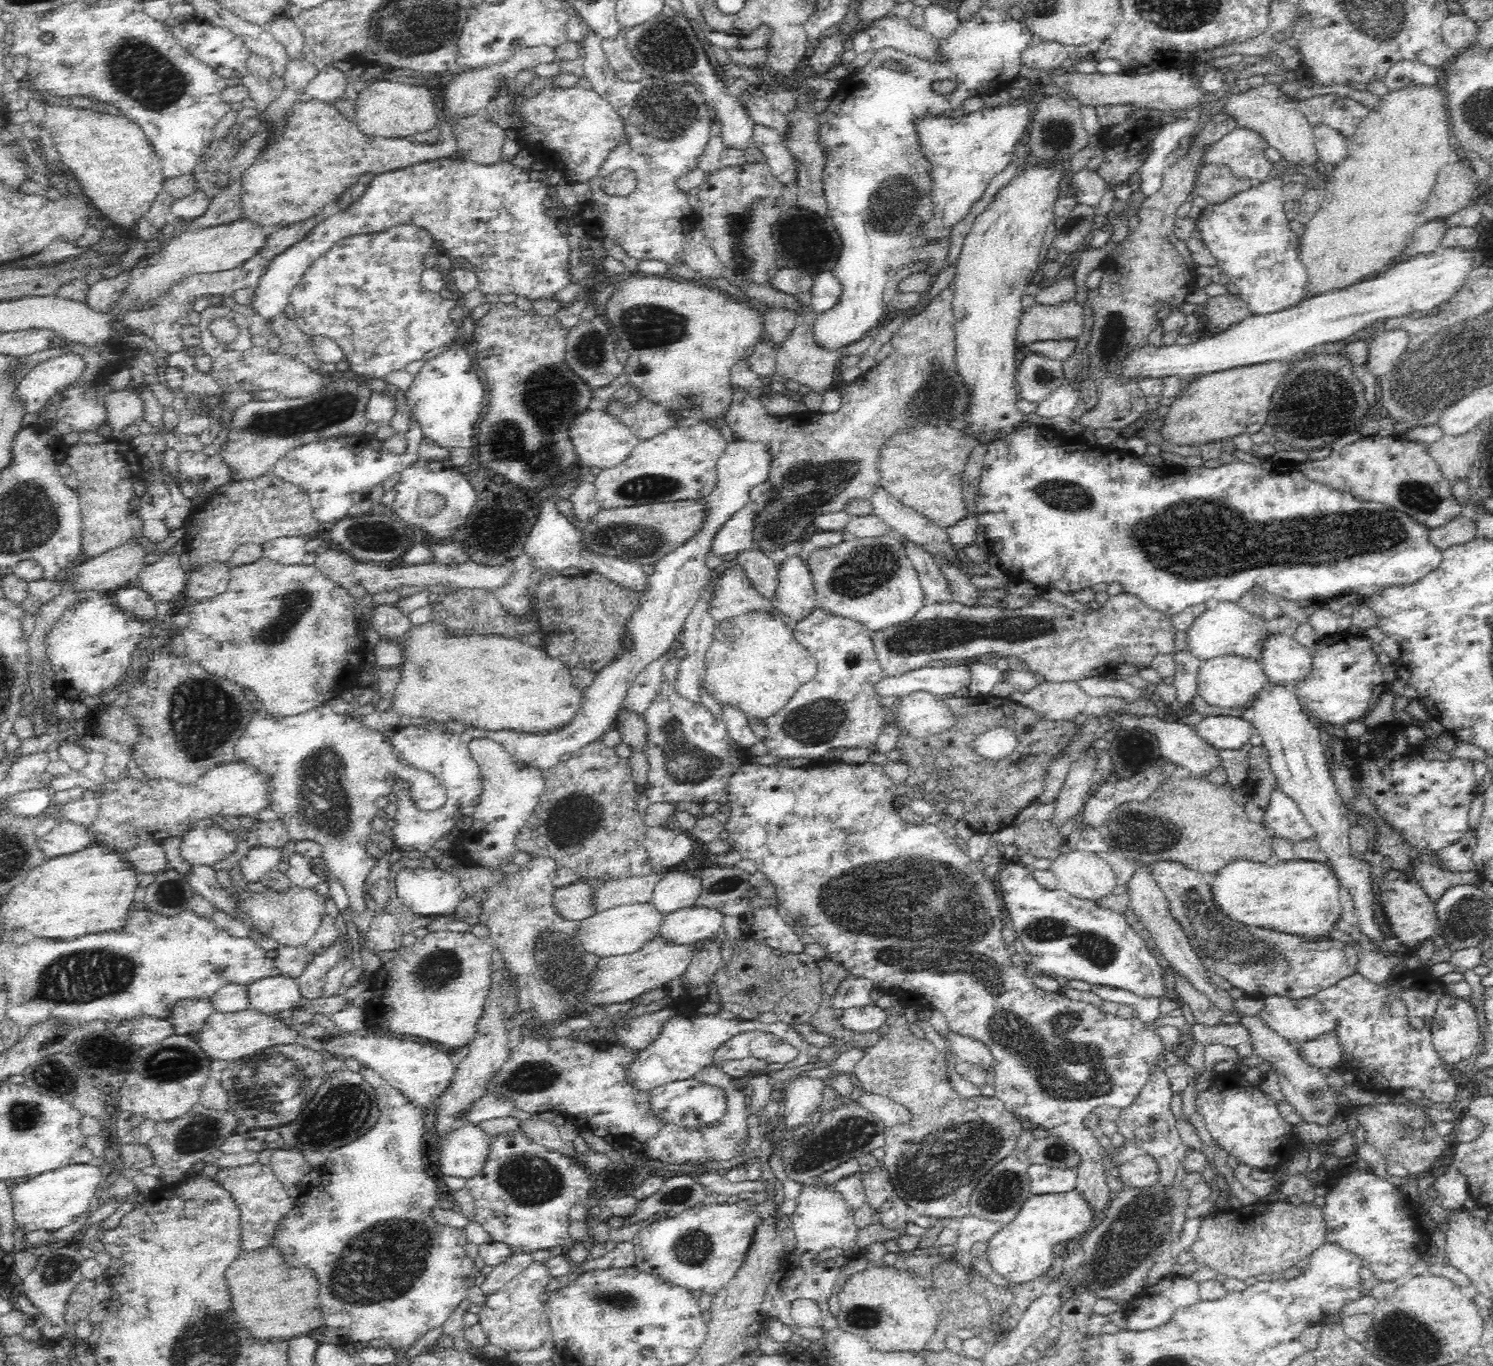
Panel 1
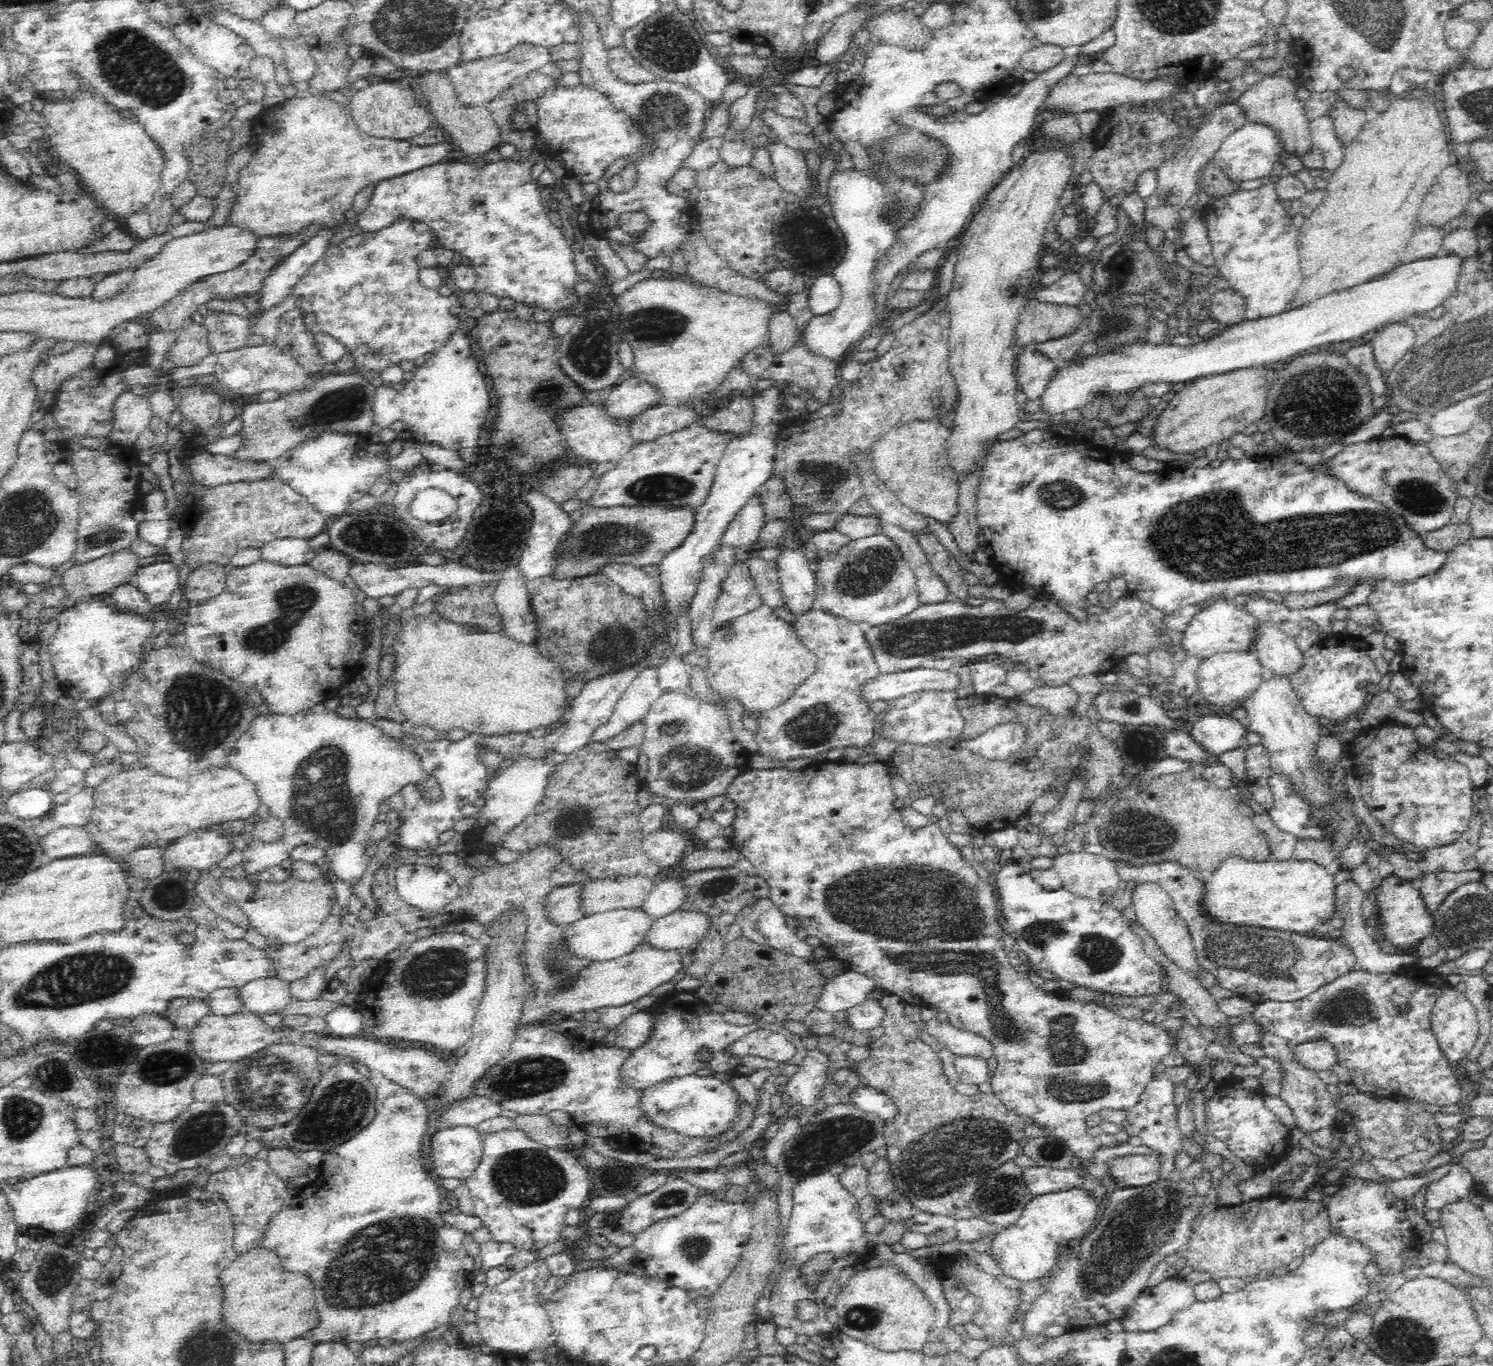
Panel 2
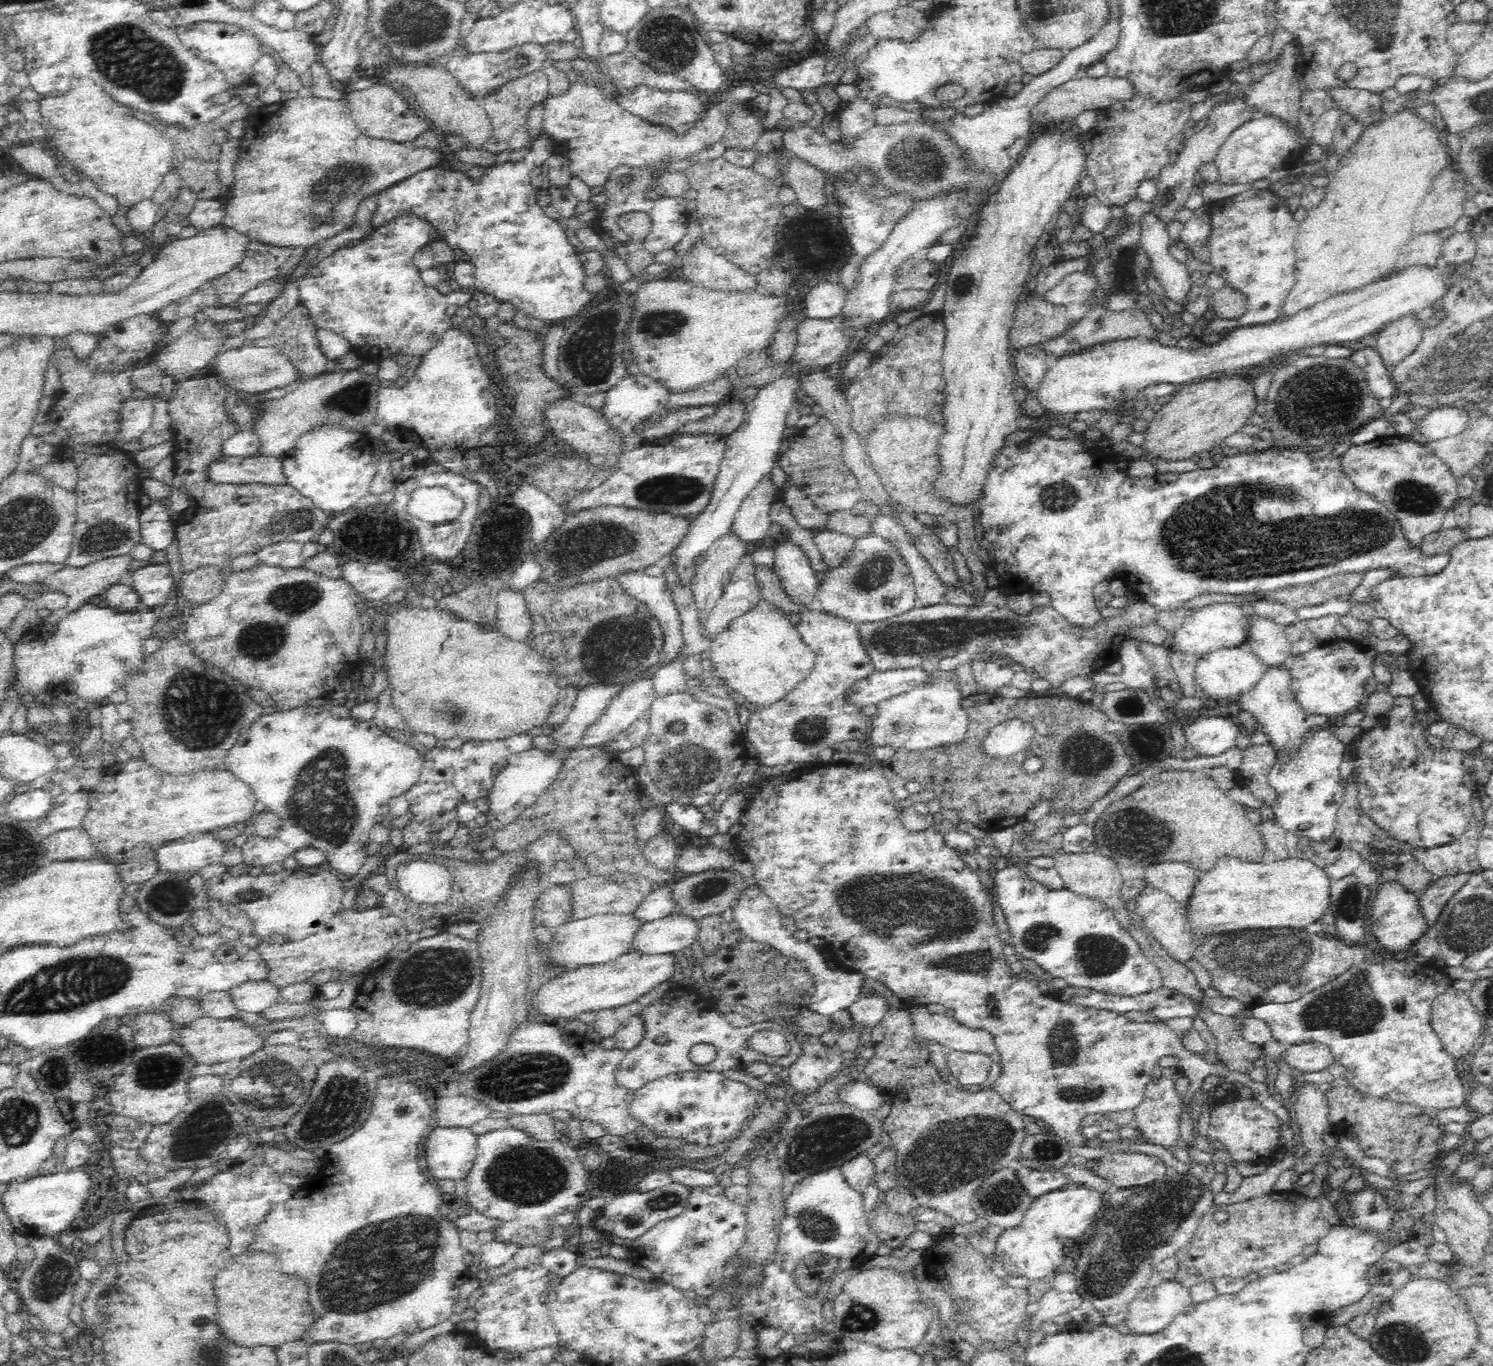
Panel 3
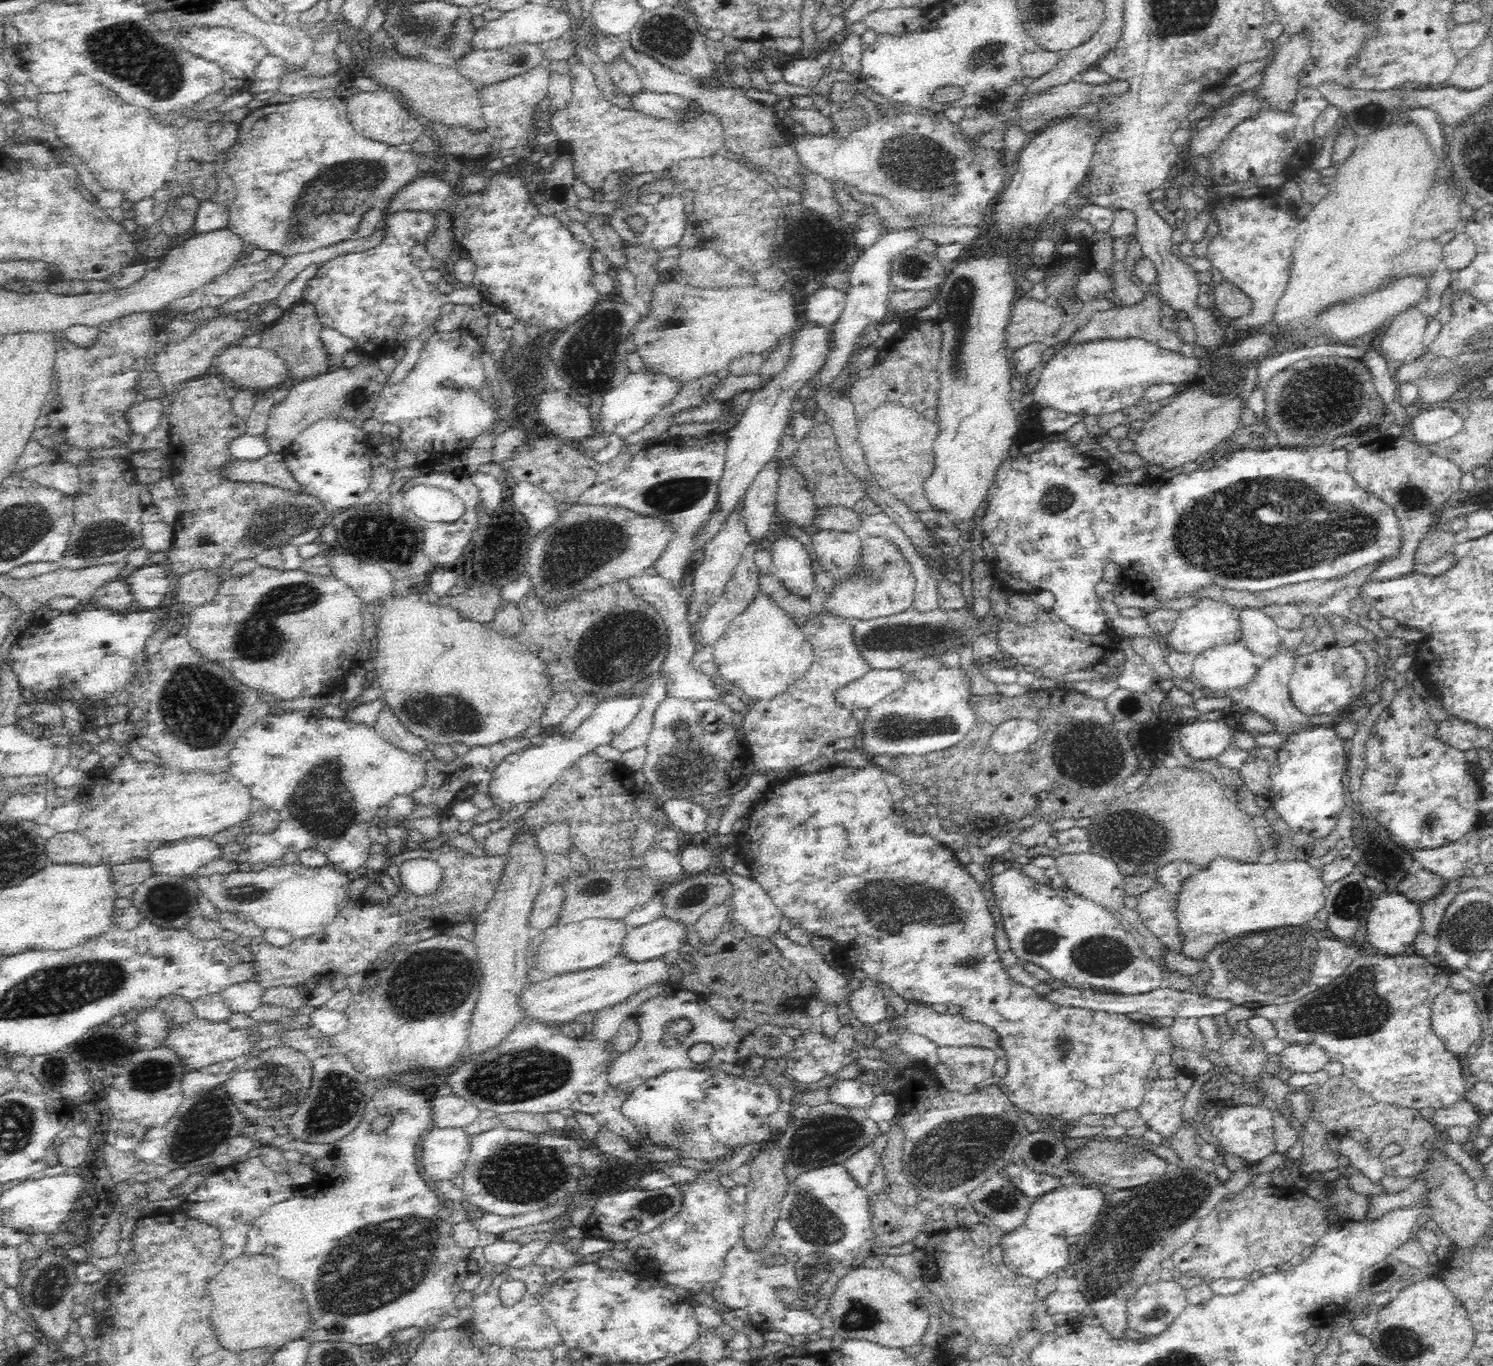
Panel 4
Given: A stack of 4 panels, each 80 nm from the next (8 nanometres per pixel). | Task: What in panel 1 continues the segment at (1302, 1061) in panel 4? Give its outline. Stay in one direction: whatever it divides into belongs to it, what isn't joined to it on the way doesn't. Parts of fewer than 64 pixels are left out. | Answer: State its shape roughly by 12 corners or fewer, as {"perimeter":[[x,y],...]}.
{"perimeter":[[1333,1032],[1300,1044],[1302,1061],[1314,1069],[1342,1065]]}

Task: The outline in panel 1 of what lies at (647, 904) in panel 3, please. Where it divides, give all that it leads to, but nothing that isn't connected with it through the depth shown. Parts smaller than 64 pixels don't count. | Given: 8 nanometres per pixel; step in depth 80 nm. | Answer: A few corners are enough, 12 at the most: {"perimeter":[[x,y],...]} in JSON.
{"perimeter":[[670,871],[652,891],[660,915],[692,907],[697,871]]}

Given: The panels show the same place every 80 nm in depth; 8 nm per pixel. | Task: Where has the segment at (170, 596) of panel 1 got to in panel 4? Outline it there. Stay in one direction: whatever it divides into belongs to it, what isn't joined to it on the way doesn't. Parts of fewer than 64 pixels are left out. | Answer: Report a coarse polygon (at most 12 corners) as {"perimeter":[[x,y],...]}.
{"perimeter":[[146,564],[128,580],[135,609],[160,611],[170,579]]}

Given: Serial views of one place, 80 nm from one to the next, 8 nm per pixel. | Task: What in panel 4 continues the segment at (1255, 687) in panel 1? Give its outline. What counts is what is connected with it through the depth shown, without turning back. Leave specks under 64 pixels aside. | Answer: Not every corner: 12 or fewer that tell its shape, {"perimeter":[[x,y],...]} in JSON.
{"perimeter":[[1240,640],[1195,655],[1189,680],[1213,692],[1255,677],[1259,656]]}

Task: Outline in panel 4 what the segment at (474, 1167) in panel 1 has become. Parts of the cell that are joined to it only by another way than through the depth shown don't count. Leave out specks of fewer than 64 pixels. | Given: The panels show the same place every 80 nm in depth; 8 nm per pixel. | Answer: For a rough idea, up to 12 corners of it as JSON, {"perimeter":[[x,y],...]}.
{"perimeter":[[436,1128],[420,1140],[427,1181],[461,1174],[469,1136]]}

